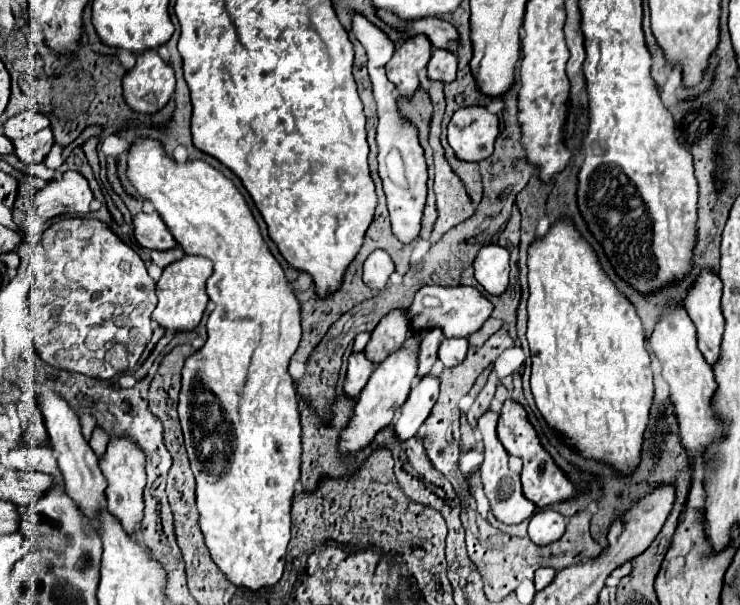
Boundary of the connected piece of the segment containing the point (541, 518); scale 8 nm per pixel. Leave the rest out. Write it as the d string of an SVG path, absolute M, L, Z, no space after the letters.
M541 510L531 516L529 538L539 544L551 544L565 534L565 518L555 510Z

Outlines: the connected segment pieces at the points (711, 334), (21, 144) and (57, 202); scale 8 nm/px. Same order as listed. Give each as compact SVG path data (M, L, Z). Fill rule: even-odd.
M703 268L687 290L685 308L697 326L697 342L705 360L713 364L719 356L719 344L723 336L721 314L721 278L711 268Z
M51 128L39 130L37 134L31 134L27 138L21 138L15 144L15 154L29 166L35 166L39 162L43 162L43 158L49 154L51 146L53 146L53 132Z
M67 170L59 180L51 180L35 194L35 212L43 218L53 218L61 214L87 214L93 194L87 180L75 172Z

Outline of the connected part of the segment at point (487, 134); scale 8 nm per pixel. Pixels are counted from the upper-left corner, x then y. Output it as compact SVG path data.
M465 106L453 114L447 140L457 158L467 162L479 162L493 154L493 144L497 136L497 114L487 112L485 106Z

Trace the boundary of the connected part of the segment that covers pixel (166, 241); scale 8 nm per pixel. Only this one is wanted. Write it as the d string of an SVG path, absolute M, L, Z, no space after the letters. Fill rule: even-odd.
M153 212L153 214L137 214L133 218L135 224L135 238L143 248L149 250L171 250L177 246L175 238L167 230L165 222Z

